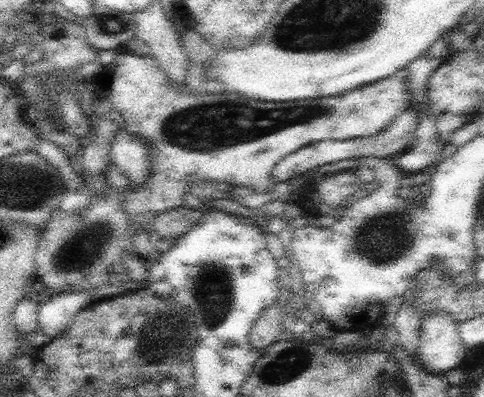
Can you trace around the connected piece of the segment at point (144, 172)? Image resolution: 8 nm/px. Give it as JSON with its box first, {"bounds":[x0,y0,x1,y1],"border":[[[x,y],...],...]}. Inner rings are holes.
{"bounds":[111,129,152,186],"border":[[[119,129],[111,140],[112,163],[127,176],[132,186],[144,186],[150,178],[152,163],[149,147],[128,129]]]}

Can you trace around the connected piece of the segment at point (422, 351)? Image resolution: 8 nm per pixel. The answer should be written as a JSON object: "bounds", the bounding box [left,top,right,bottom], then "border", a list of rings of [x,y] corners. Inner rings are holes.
{"bounds":[417,311,467,375],"border":[[[434,311],[423,320],[417,363],[433,375],[457,368],[467,346],[458,334],[458,322],[446,311]]]}

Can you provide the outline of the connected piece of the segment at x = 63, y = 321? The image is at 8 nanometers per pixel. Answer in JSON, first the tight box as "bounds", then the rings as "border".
{"bounds":[38,291,91,339],"border":[[[80,291],[48,299],[39,308],[38,331],[50,339],[64,335],[77,314],[89,306],[91,298],[90,291]]]}

